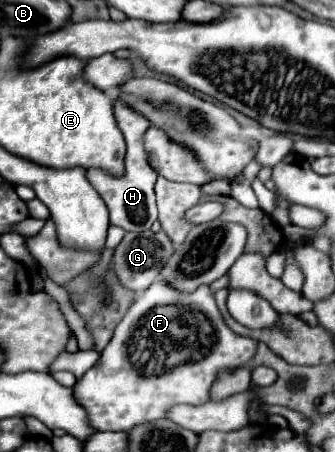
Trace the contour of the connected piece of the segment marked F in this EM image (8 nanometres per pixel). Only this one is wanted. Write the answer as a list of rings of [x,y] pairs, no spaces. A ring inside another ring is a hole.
[[[155,282],[155,284],[151,284],[151,286],[145,290],[145,294],[143,294],[139,300],[133,302],[133,306],[131,306],[129,312],[125,314],[125,318],[123,318],[123,320],[119,322],[119,326],[115,328],[115,334],[113,334],[111,342],[107,344],[107,348],[103,350],[99,362],[75,382],[75,386],[73,386],[73,396],[75,396],[77,404],[85,408],[91,428],[97,428],[97,430],[131,430],[131,428],[133,428],[135,424],[139,424],[139,422],[165,418],[167,408],[171,408],[173,404],[205,404],[205,402],[209,400],[209,386],[213,384],[217,372],[219,372],[221,368],[239,368],[239,366],[245,364],[253,354],[255,354],[255,340],[237,336],[235,332],[231,332],[231,328],[227,328],[227,324],[223,322],[223,318],[221,318],[221,314],[219,314],[219,310],[217,310],[215,298],[211,296],[209,288],[197,288],[197,290],[191,292],[191,294],[181,294],[181,292],[175,292],[173,288],[167,288],[167,284],[163,284],[163,282]]]

